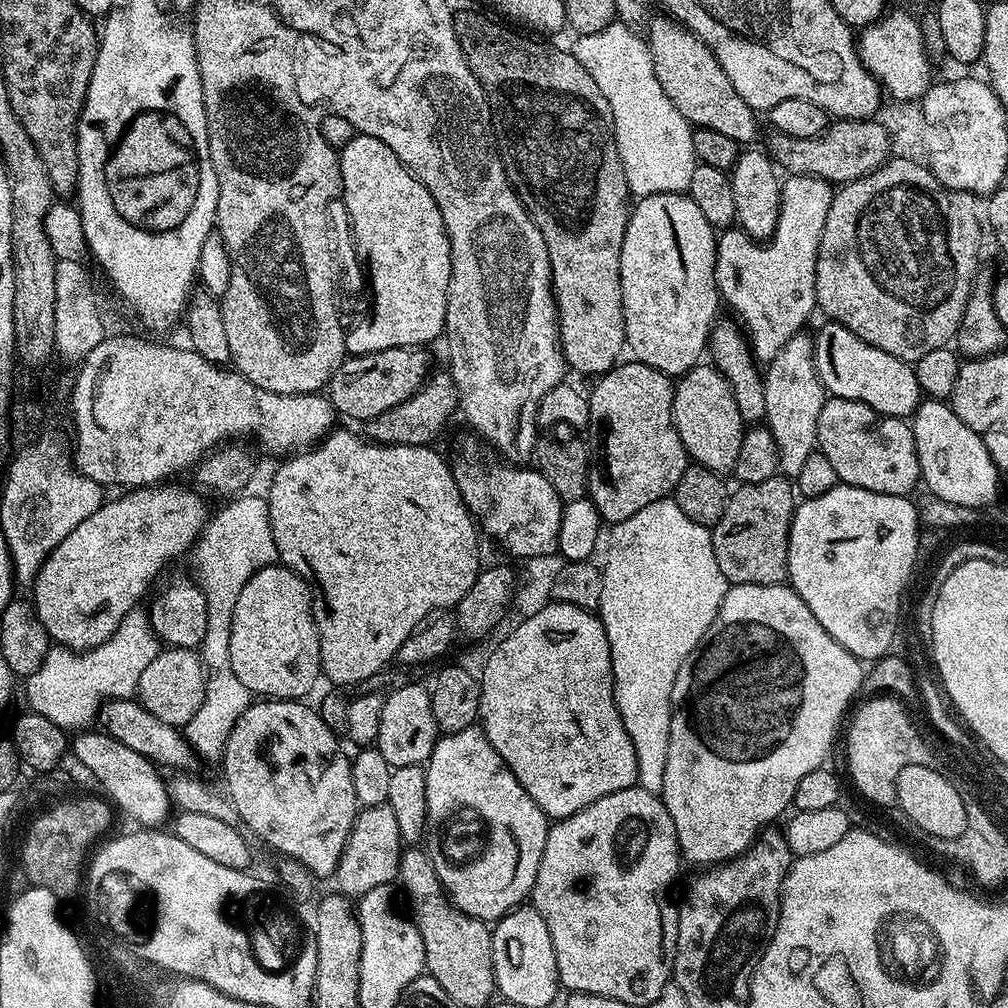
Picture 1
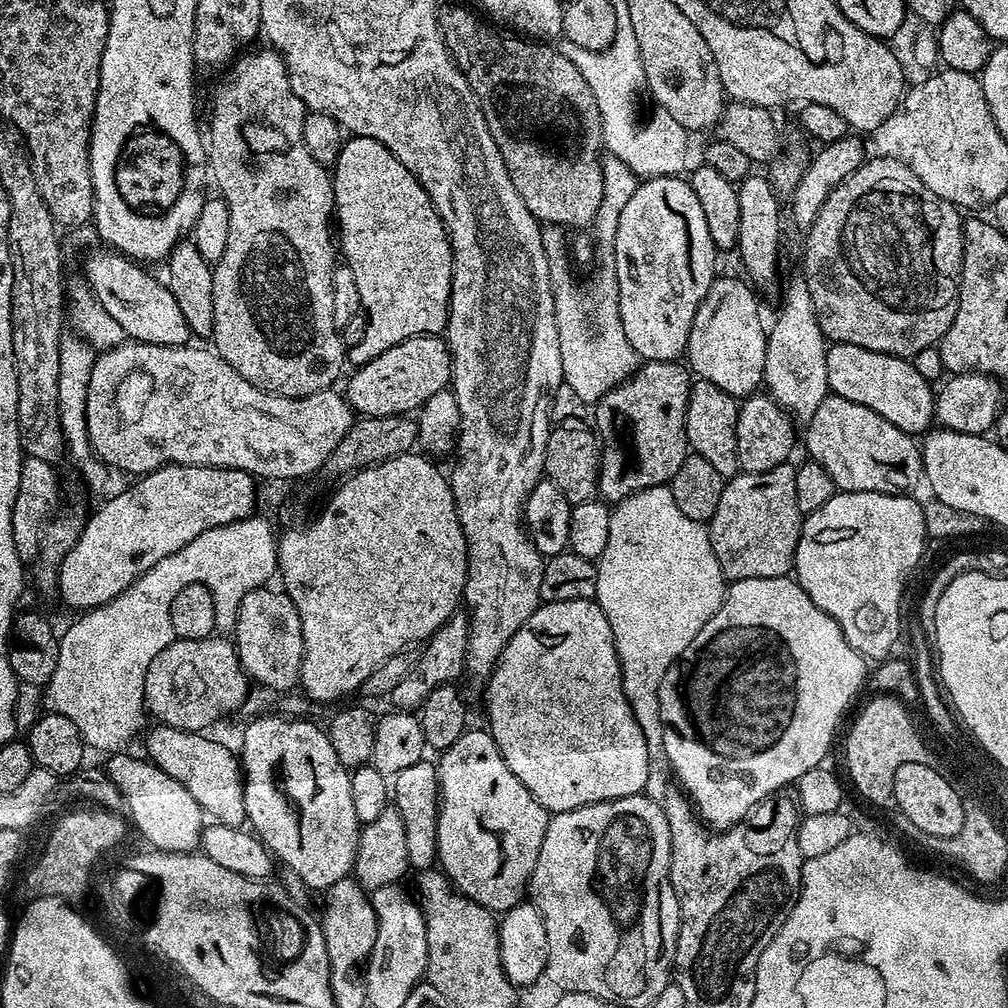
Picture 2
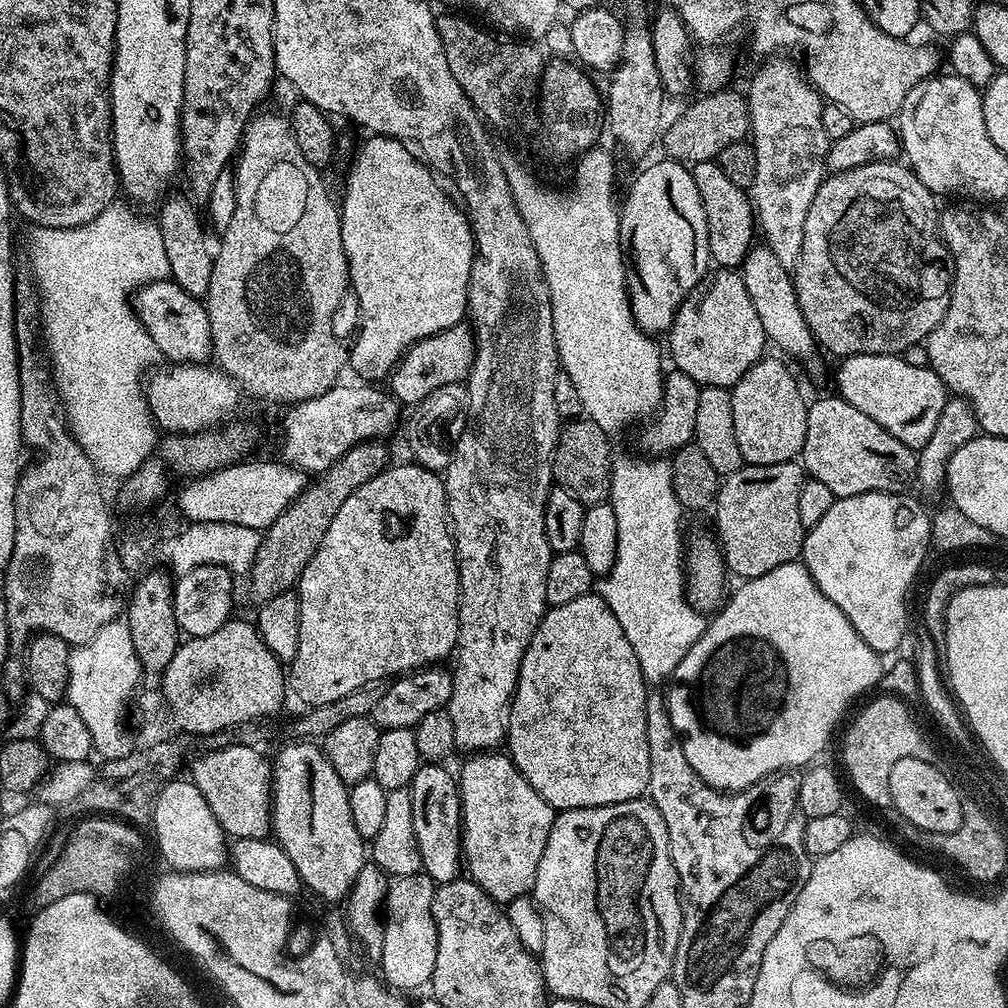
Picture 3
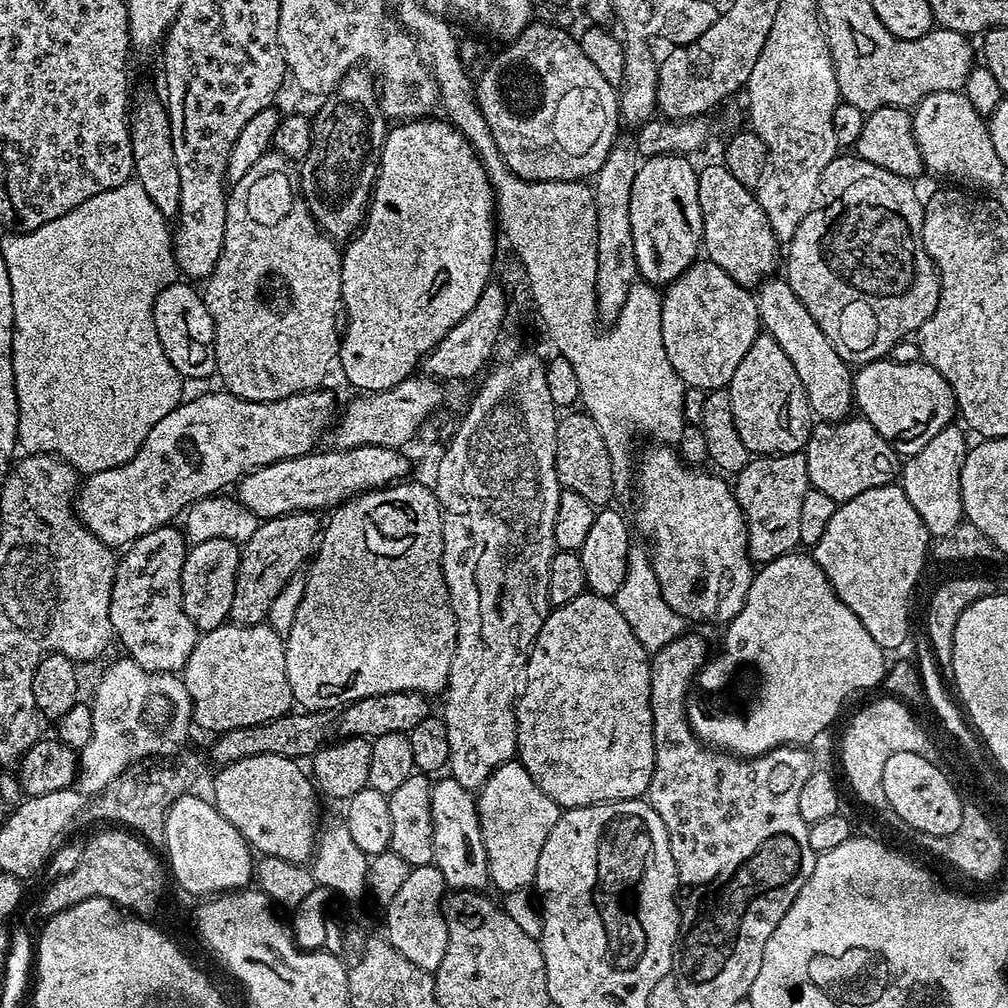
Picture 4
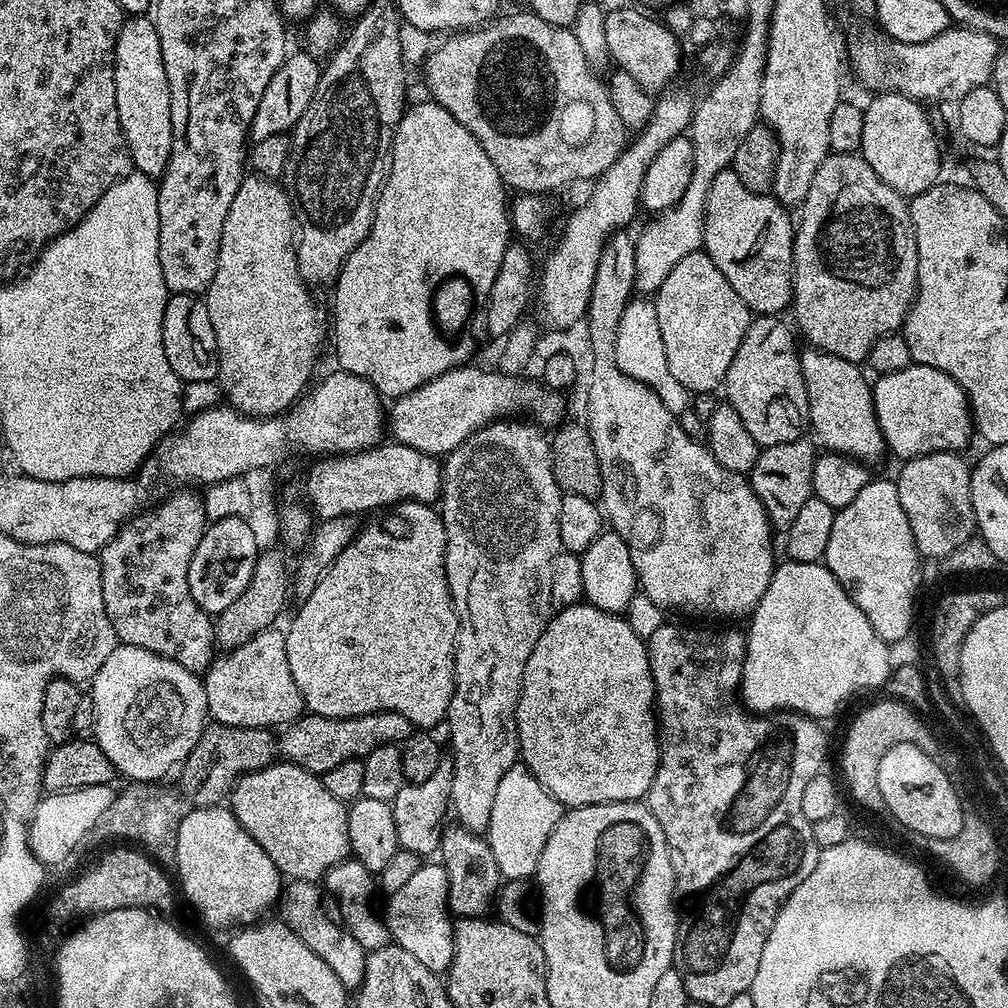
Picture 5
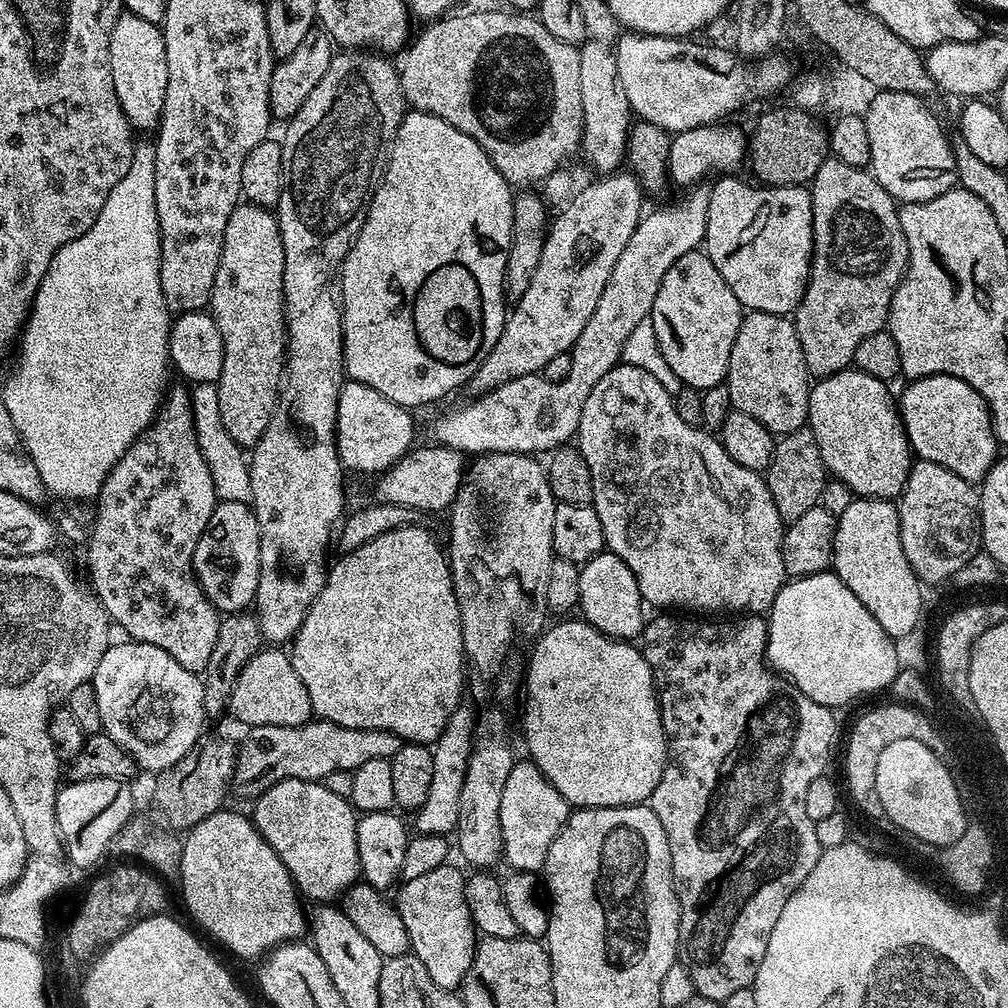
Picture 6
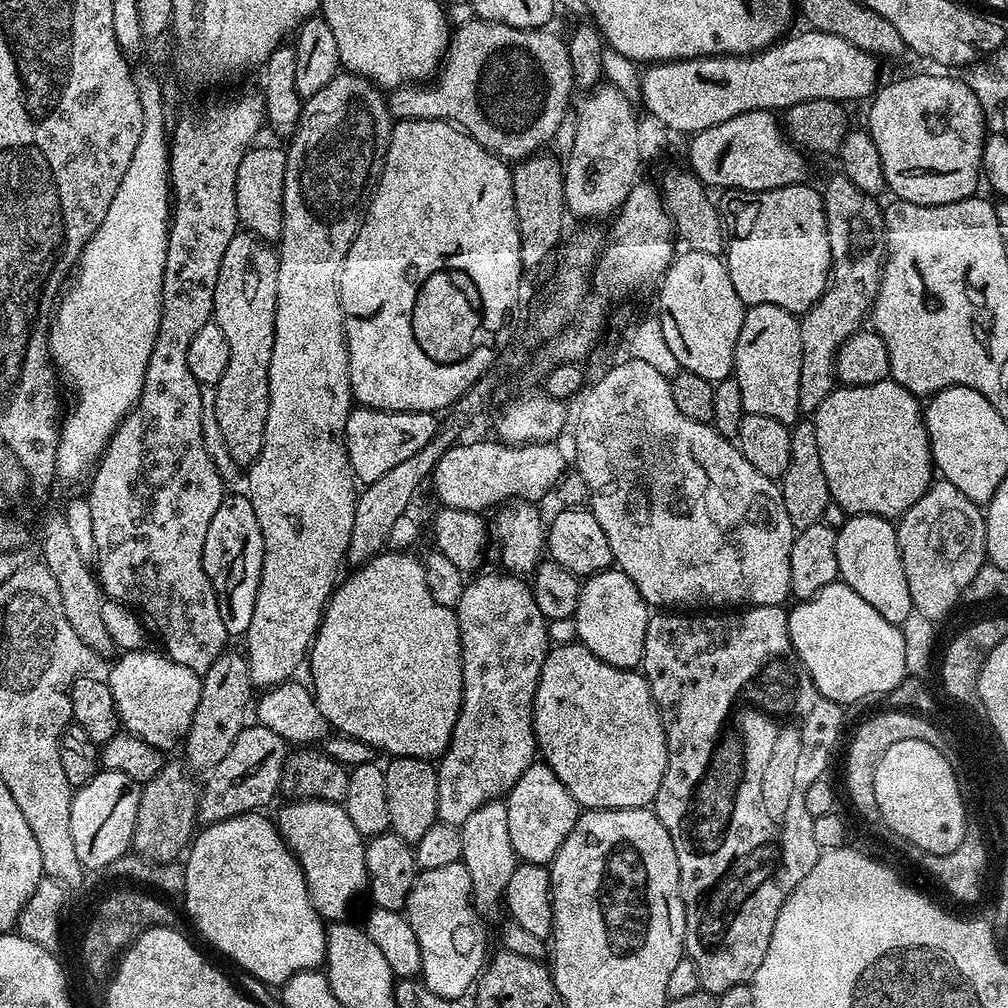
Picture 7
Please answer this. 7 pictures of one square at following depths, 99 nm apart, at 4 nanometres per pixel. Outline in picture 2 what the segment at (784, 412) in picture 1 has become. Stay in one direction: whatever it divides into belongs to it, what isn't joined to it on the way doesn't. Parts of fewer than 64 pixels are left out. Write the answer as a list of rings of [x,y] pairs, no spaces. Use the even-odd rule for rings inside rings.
[[[799,289],[800,292],[788,293],[782,312],[777,318],[773,328],[768,332],[766,350],[766,362],[764,363],[764,384],[772,399],[776,400],[785,411],[795,419],[807,422],[814,411],[821,405],[821,402],[830,394],[829,375],[826,371],[826,354],[828,353],[828,339],[822,334],[818,324],[817,314],[814,309],[814,302],[811,301],[808,289]],[[798,304],[805,308],[804,312],[797,312]],[[769,388],[769,389],[768,389]]]

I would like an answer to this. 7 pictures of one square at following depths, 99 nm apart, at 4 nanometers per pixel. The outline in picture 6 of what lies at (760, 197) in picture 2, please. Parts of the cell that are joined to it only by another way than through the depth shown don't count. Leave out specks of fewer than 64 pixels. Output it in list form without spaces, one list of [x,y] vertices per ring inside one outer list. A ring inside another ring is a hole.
[[[849,366],[840,372],[819,377],[808,389],[808,418],[806,427],[814,434],[827,475],[841,480],[851,490],[853,497],[866,500],[895,501],[903,492],[914,463],[914,453],[900,421],[897,401],[885,381]]]

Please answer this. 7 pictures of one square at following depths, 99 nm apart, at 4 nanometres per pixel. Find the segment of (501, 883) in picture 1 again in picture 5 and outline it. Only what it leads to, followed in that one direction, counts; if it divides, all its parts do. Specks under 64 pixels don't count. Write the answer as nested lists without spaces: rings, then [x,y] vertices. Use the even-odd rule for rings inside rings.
[[[522,762],[506,770],[502,783],[494,793],[494,807],[490,809],[490,822],[486,839],[498,862],[498,870],[504,880],[528,880],[535,877],[538,858],[546,847],[546,838],[558,826],[562,805],[534,778],[531,770]]]

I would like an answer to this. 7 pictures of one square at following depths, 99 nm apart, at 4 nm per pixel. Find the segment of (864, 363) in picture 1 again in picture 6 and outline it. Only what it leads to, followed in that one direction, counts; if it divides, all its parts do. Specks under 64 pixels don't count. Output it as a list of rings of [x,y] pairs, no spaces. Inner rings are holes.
[[[927,376],[921,380],[905,383],[904,393],[899,393],[898,407],[900,421],[904,423],[904,433],[908,436],[908,445],[919,459],[929,460],[938,466],[946,466],[946,470],[954,470],[958,478],[979,485],[992,469],[992,463],[998,459],[996,435],[992,429],[992,416],[988,412],[988,404],[966,382],[953,376]]]

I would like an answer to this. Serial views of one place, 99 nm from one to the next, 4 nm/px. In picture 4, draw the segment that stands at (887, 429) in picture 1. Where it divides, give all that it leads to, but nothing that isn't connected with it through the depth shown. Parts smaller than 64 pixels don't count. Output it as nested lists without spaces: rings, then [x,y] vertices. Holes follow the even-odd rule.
[[[863,418],[817,423],[802,451],[809,485],[838,502],[858,498],[858,494],[866,494],[866,490],[891,484],[902,471],[901,457],[897,456],[890,442],[886,442],[886,438],[882,438],[882,434]]]

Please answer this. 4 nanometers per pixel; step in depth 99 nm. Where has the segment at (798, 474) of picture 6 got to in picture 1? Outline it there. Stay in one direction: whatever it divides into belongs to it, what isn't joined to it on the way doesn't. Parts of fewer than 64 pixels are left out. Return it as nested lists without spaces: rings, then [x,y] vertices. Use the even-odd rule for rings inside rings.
[[[777,474],[766,482],[740,484],[737,489],[729,495],[722,518],[710,528],[718,570],[729,585],[783,584],[788,578],[788,539],[798,503],[793,481]]]

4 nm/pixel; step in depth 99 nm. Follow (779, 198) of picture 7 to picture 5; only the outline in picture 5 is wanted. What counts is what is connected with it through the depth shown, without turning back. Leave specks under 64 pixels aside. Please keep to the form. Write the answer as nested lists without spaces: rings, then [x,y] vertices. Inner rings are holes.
[[[731,167],[724,168],[722,174],[718,174],[718,178],[714,178],[714,182],[710,182],[710,194],[706,198],[703,251],[707,252],[708,257],[714,262],[714,266],[718,266],[718,270],[722,270],[726,282],[730,282],[730,286],[734,286],[734,291],[738,293],[738,298],[742,298],[742,302],[746,302],[748,309],[756,314],[780,314],[783,313],[783,308],[785,311],[792,302],[792,255],[794,254],[796,233],[794,231],[793,217],[791,220],[788,217],[788,212],[789,209],[781,204],[774,195],[746,190],[746,186],[742,186],[742,181],[738,179],[738,174],[734,174]]]

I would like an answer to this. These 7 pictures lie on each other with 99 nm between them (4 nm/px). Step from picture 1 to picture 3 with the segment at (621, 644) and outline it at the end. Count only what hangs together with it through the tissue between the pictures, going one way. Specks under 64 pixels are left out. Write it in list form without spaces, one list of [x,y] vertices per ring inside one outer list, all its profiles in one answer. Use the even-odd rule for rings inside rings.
[[[617,455],[612,461],[610,503],[614,518],[618,518],[618,550],[612,570],[603,573],[601,580],[604,581],[598,584],[599,596],[610,606],[614,618],[618,618],[618,626],[622,626],[622,634],[626,634],[630,646],[634,646],[641,677],[652,686],[671,677],[706,627],[705,617],[690,606],[684,594],[686,536],[680,533],[682,509],[674,494],[672,465],[667,459],[656,459],[660,460],[635,460],[632,456]]]

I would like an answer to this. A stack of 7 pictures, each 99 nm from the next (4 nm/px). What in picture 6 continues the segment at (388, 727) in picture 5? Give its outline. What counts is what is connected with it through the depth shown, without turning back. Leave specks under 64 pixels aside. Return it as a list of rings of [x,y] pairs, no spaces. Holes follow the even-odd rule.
[[[319,718],[298,726],[258,726],[247,734],[249,736],[238,744],[232,784],[235,794],[249,798],[261,796],[270,786],[290,778],[322,782],[335,772],[354,773],[358,766],[374,758],[391,760],[402,743],[393,732],[338,726],[338,722]]]

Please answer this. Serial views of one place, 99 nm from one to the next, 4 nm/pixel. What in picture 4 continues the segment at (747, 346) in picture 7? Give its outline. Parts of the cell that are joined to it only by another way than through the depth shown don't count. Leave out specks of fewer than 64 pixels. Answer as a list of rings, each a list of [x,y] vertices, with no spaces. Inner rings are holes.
[[[761,334],[754,338],[750,350],[746,350],[742,362],[738,362],[738,370],[734,370],[734,378],[730,378],[727,390],[730,406],[734,406],[734,426],[738,426],[738,438],[742,438],[746,450],[753,457],[794,454],[808,445],[814,427],[812,408],[808,405],[806,390],[802,390],[794,365],[772,336]]]

